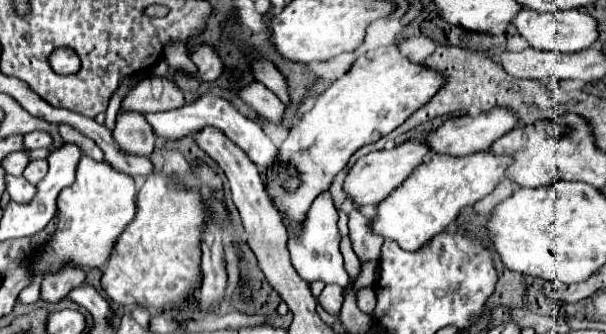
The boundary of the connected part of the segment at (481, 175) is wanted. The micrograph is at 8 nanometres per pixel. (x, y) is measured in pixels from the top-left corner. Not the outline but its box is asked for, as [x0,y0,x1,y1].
[370,152,510,252]

